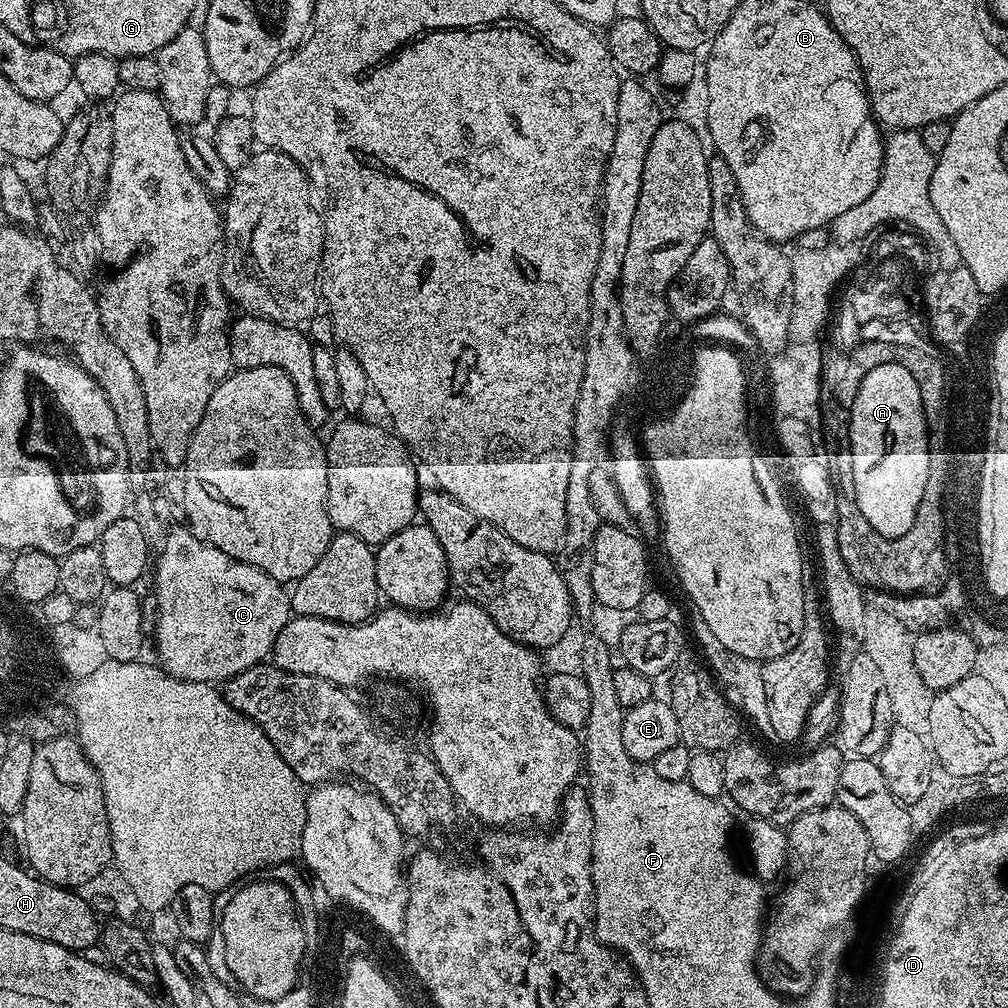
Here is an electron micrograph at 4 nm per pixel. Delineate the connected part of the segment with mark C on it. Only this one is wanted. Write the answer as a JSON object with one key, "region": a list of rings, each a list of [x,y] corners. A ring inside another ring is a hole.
{"region":[[[181,526],[181,528],[169,527],[163,533],[162,539],[164,539],[164,545],[160,548],[160,557],[157,560],[155,557],[154,560],[154,572],[156,568],[156,589],[154,589],[154,595],[157,598],[158,614],[154,641],[156,641],[157,656],[155,659],[158,661],[159,667],[163,668],[168,675],[176,680],[189,680],[190,682],[202,682],[203,684],[216,686],[221,682],[234,679],[235,676],[242,674],[246,670],[250,670],[255,664],[265,663],[272,655],[274,638],[278,638],[278,633],[281,632],[282,626],[286,626],[286,622],[292,619],[294,615],[289,589],[270,574],[258,570],[258,566],[250,566],[246,562],[238,562],[234,558],[230,558],[230,554],[222,554],[222,550],[202,542],[193,534],[191,528],[187,526]]]}

